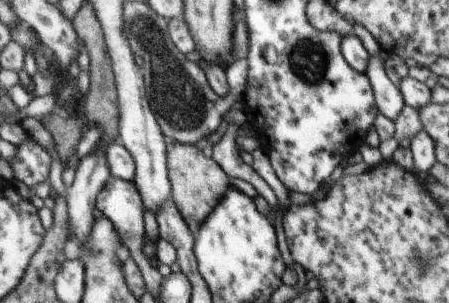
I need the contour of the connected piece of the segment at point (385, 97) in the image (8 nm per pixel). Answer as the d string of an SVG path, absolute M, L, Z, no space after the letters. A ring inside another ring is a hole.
M378 55L368 57L368 67L366 67L366 77L368 77L375 105L385 117L392 122L400 115L406 103L402 99L402 93L398 86L394 85L384 70L383 60Z

